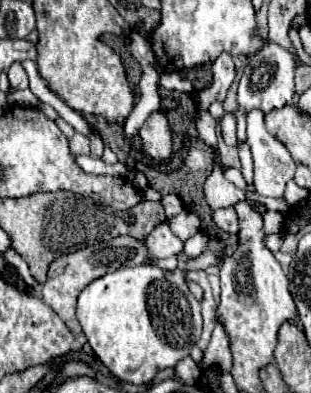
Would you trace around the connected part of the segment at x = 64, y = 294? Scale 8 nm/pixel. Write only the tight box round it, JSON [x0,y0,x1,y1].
[42,235,152,335]

